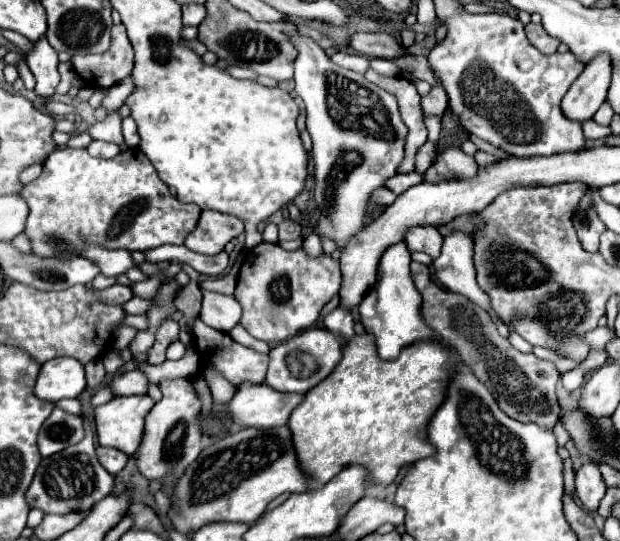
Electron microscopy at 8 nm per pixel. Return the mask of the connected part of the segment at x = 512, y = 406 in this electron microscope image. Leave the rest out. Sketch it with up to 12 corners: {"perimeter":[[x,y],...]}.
{"perimeter":[[411,262],[423,320],[519,422],[553,430],[557,368]]}

